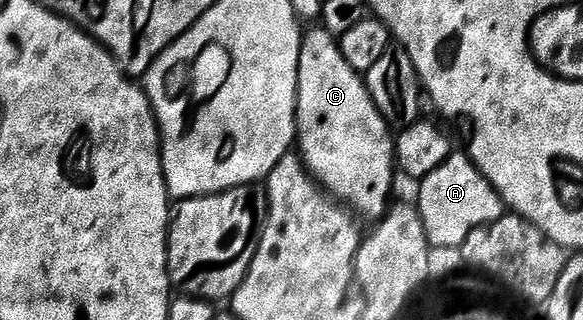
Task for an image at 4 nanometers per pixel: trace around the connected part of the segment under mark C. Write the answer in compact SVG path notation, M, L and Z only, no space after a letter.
M313 27L313 29L304 34L301 38L301 50L299 51L299 83L297 84L297 139L296 148L299 150L299 156L305 163L306 169L309 170L314 181L322 186L326 193L332 195L336 200L344 203L354 214L360 215L362 218L373 217L372 219L380 219L389 212L391 208L391 200L389 196L393 193L393 176L398 176L399 166L397 164L397 147L395 144L395 133L391 128L385 116L379 111L379 107L374 103L373 97L369 93L369 87L365 83L364 76L355 71L355 67L351 67L351 63L347 63L347 59L343 59L343 51L338 38L332 37L324 27Z

